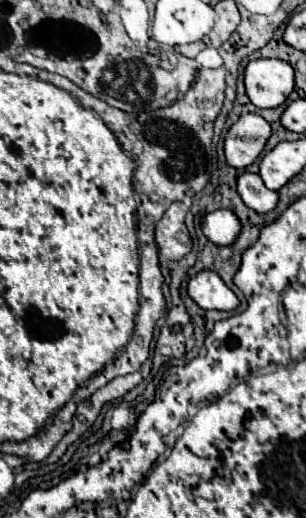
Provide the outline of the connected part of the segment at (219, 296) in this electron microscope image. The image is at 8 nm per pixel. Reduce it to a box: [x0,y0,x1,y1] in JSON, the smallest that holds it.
[188,269,238,311]

